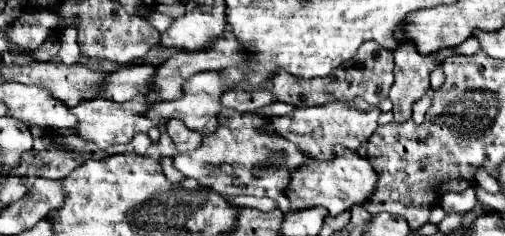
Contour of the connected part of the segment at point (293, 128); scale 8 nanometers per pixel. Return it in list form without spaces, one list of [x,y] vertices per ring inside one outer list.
[[[326,102],[324,106],[312,106],[304,110],[292,110],[290,114],[284,114],[284,116],[274,116],[270,118],[268,126],[264,126],[264,130],[268,130],[268,134],[282,134],[302,154],[310,158],[330,160],[330,152],[334,144],[340,144],[348,150],[358,150],[360,144],[368,142],[368,138],[378,128],[378,116],[380,116],[378,108],[356,110],[344,102]]]

